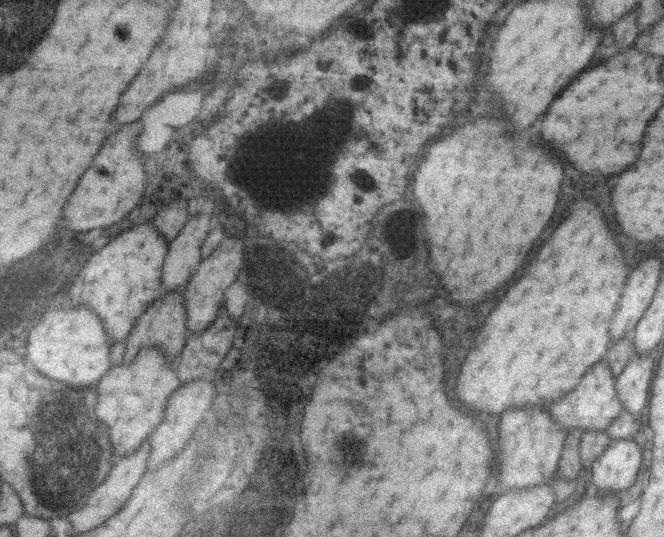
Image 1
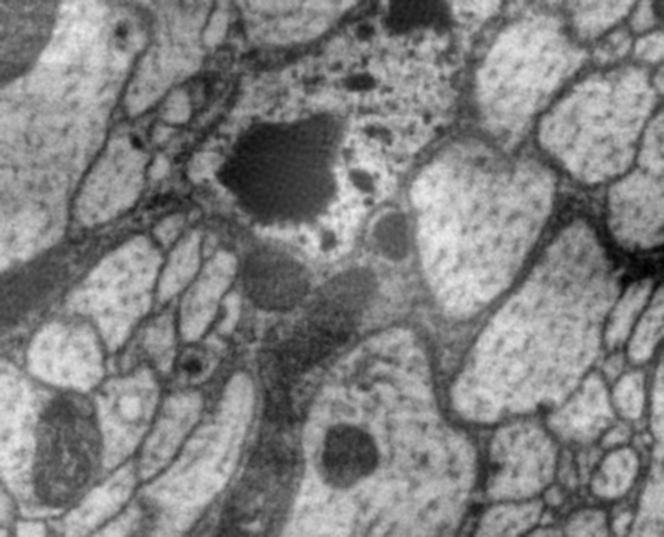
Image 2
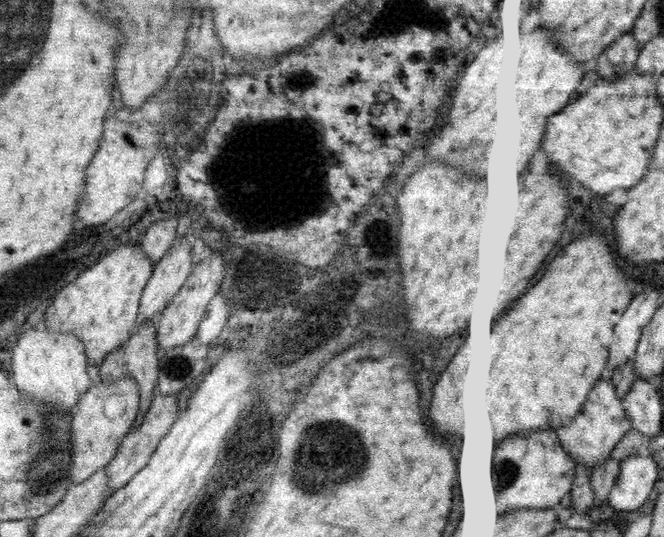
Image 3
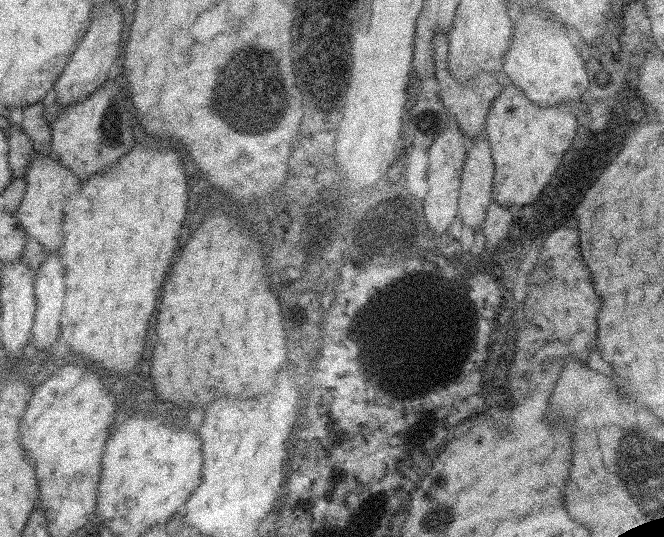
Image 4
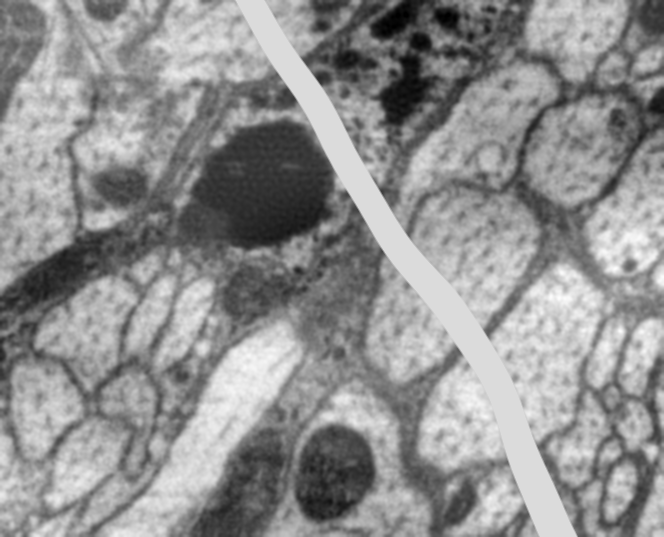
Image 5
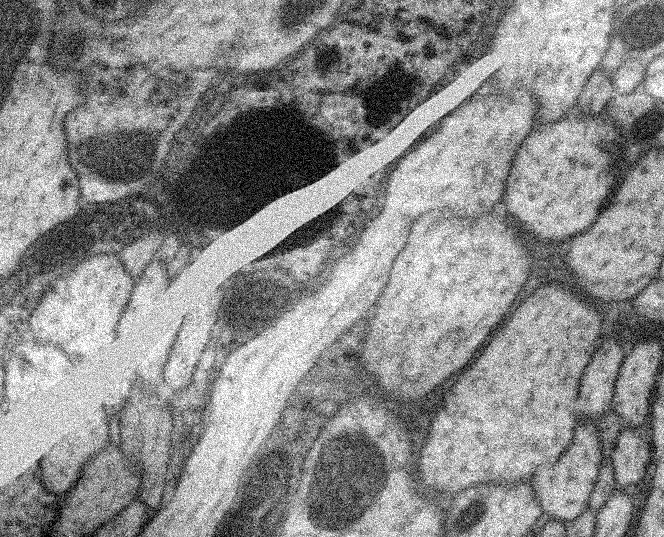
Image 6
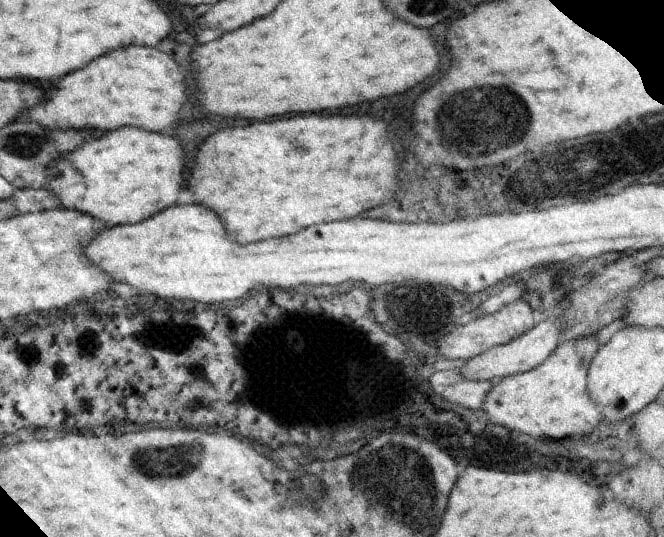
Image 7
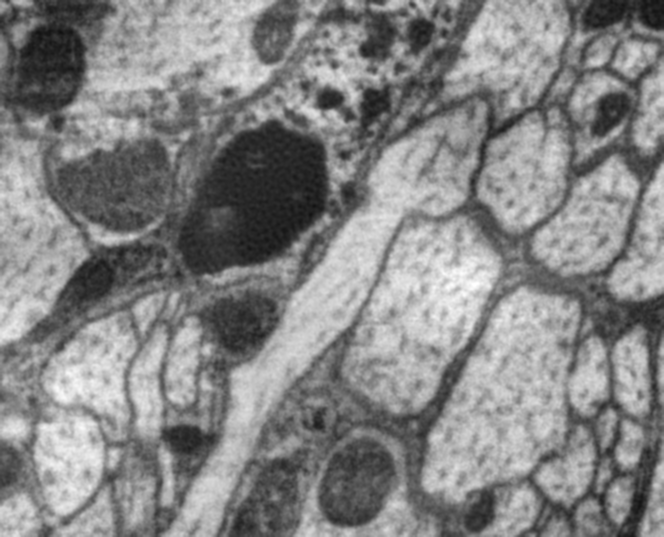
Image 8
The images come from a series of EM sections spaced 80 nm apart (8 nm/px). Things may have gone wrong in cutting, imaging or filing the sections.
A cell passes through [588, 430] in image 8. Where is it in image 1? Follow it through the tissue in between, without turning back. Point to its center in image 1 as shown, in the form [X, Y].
[595, 403]

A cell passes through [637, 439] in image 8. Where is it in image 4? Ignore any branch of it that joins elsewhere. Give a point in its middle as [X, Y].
[3, 235]

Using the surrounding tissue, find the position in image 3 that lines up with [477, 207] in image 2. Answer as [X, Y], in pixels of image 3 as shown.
[466, 206]

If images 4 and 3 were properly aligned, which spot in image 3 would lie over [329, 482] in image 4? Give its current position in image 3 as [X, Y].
[408, 70]

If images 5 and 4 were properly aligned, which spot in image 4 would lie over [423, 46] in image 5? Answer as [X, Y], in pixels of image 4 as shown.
[336, 498]

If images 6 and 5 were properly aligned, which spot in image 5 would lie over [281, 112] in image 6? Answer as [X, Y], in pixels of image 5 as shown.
[278, 130]

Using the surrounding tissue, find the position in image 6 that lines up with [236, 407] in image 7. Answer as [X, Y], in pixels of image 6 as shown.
[289, 93]

